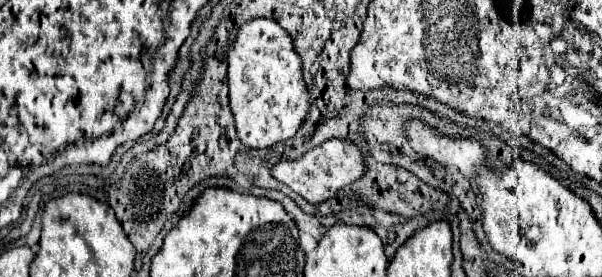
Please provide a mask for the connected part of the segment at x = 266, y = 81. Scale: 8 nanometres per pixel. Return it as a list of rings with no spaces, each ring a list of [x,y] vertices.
[[[256,18],[240,26],[226,52],[230,108],[238,138],[250,148],[268,148],[292,138],[308,114],[310,100],[302,80],[302,62],[290,40],[278,22]]]

